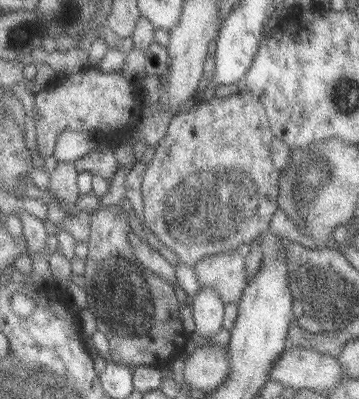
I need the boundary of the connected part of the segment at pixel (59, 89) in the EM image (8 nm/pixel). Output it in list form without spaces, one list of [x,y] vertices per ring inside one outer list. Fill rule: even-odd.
[[[88,60],[88,64],[85,64],[84,69],[75,72],[74,74],[66,74],[66,76],[60,76],[60,74],[54,73],[54,78],[46,84],[46,87],[42,90],[35,93],[34,97],[34,106],[33,106],[33,118],[34,122],[34,130],[35,130],[35,139],[36,139],[36,149],[37,152],[42,158],[48,158],[48,156],[53,156],[53,146],[59,132],[64,132],[64,130],[70,130],[70,132],[91,132],[92,136],[94,136],[94,140],[100,144],[100,148],[98,150],[92,150],[92,152],[110,152],[113,154],[115,148],[120,148],[120,146],[126,146],[126,150],[128,150],[128,154],[130,154],[130,160],[126,162],[126,164],[120,164],[118,160],[116,160],[116,164],[118,164],[118,168],[121,166],[127,165],[133,161],[131,156],[133,155],[132,149],[129,147],[129,144],[126,144],[125,139],[131,135],[131,131],[134,130],[135,126],[138,124],[138,120],[140,120],[140,112],[142,112],[142,102],[140,96],[140,81],[136,80],[137,82],[130,82],[126,80],[119,72],[112,71],[112,72],[104,72],[102,70],[98,70],[97,67],[94,67],[93,62]]]

